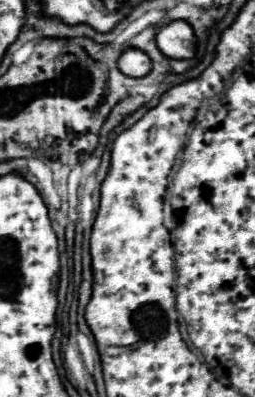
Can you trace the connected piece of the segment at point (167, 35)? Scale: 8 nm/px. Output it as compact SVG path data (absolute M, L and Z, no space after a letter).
M171 21L155 35L159 51L171 59L189 59L195 53L195 35L187 21Z

